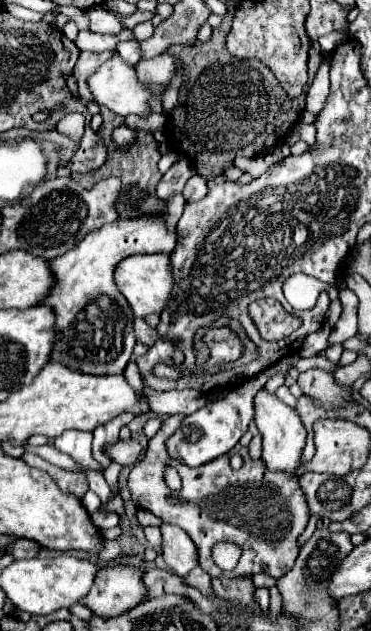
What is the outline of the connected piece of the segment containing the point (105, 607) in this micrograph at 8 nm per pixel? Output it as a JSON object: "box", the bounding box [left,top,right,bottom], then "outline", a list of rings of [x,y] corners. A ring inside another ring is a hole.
{"box":[83,565,147,615],"outline":[[[111,565],[101,569],[99,577],[95,579],[95,585],[91,587],[91,593],[83,597],[83,605],[87,605],[95,615],[121,615],[131,611],[135,605],[139,605],[147,597],[147,587],[143,585],[143,569],[133,565]]]}

